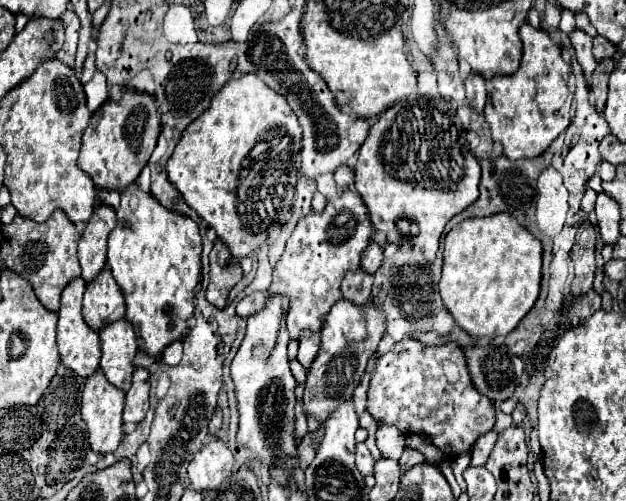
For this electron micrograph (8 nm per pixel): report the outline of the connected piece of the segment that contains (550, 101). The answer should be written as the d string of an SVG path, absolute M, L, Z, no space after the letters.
M528 22L520 26L522 36L522 64L512 76L488 78L488 102L484 118L490 126L492 140L500 142L504 156L510 160L536 158L556 140L556 136L570 124L572 94L566 82L572 74L570 64L564 62L560 46L548 36L546 30L534 28Z

